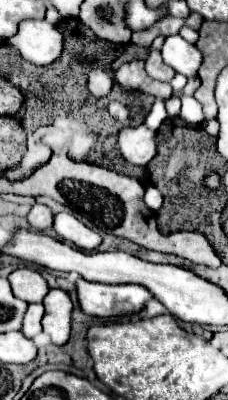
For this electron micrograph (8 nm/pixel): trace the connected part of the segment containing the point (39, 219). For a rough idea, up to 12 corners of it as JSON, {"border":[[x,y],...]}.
{"border":[[34,205],[28,223],[34,231],[52,227],[52,211]]}

